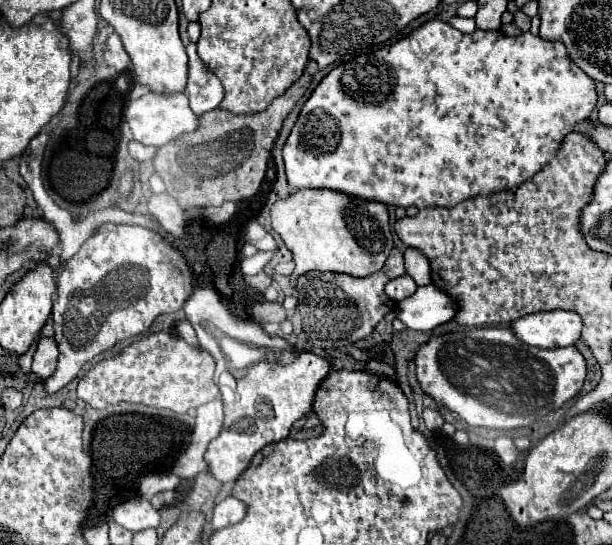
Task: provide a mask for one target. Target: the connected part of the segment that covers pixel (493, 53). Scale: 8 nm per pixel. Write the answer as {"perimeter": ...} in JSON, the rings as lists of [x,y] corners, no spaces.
{"perimeter":[[[428,21],[426,25],[418,27],[408,37],[400,39],[392,47],[378,49],[370,55],[360,55],[354,61],[338,65],[332,69],[312,91],[310,99],[300,111],[300,117],[284,145],[284,163],[286,175],[292,191],[296,189],[336,189],[342,193],[350,193],[352,197],[366,199],[366,201],[382,201],[394,207],[454,207],[456,203],[466,201],[466,197],[474,195],[490,195],[502,189],[512,189],[522,181],[528,181],[550,157],[554,157],[562,137],[574,129],[574,125],[586,117],[590,117],[596,105],[596,85],[582,69],[570,61],[566,47],[558,41],[544,41],[532,33],[520,33],[516,37],[502,35],[500,31],[480,31],[476,29],[472,35],[464,35],[448,23],[442,21]]]}

